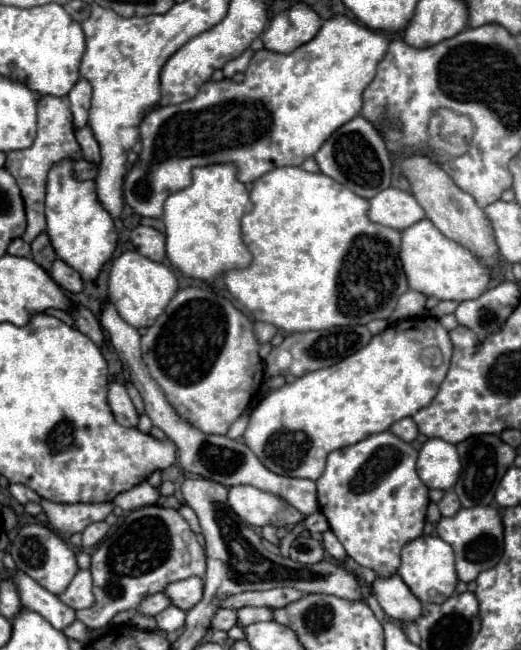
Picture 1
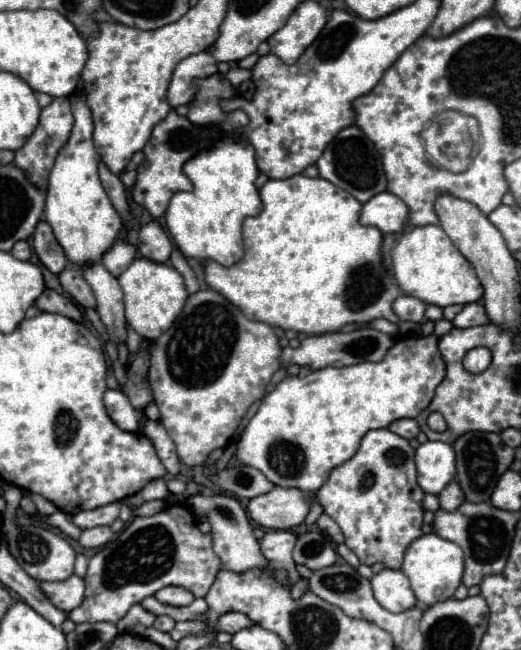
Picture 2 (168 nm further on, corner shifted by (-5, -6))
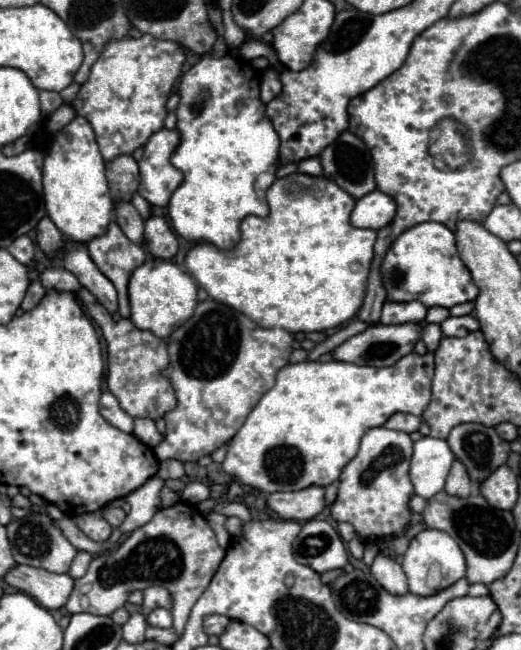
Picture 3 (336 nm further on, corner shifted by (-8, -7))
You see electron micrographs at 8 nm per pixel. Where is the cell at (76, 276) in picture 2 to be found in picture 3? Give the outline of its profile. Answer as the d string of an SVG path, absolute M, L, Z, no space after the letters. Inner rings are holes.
M80 289L78 299L86 305L90 317L96 321L106 341L108 351L106 385L110 393L116 395L120 407L124 407L124 411L128 411L128 415L132 415L134 419L148 417L152 421L172 411L172 407L176 407L176 395L168 379L164 379L164 369L168 369L166 341L152 335L152 331L140 331L138 327L134 327L130 319L112 321L112 315L96 301L96 297L88 289Z

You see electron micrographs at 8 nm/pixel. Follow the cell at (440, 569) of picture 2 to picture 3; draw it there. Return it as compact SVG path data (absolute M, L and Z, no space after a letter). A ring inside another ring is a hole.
M422 529L410 541L410 547L402 557L402 569L408 577L408 589L414 595L434 595L466 575L464 553L460 551L458 543L446 531L436 529Z

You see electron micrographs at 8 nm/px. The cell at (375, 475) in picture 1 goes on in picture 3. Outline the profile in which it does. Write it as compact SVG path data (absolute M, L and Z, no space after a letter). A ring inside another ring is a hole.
M386 427L370 429L362 437L358 455L344 467L340 475L340 487L338 497L332 505L332 517L336 521L350 521L362 539L402 535L410 519L408 501L414 489L408 477L410 457L412 439L408 433L392 431Z

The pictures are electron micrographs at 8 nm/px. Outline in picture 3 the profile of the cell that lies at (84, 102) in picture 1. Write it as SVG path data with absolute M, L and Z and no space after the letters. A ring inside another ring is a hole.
M74 117L54 137L44 157L42 183L48 217L62 231L62 235L78 243L88 243L90 239L106 233L106 227L112 221L114 205L108 191L104 159L98 151L96 135L84 117Z

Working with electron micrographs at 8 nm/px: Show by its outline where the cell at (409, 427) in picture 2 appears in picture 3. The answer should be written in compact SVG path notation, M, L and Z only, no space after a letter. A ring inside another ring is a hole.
M394 413L384 425L388 429L398 429L398 431L404 431L404 433L412 433L412 431L418 431L420 417L410 415L410 413Z

